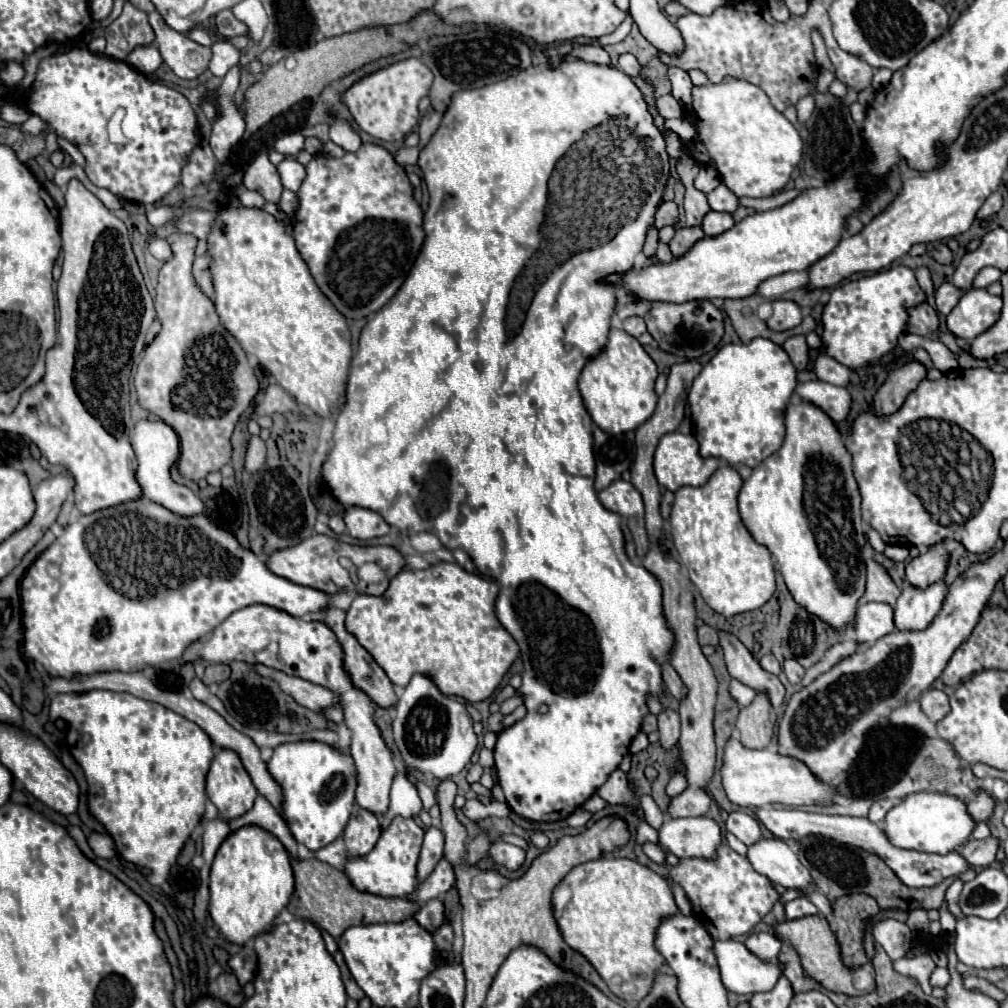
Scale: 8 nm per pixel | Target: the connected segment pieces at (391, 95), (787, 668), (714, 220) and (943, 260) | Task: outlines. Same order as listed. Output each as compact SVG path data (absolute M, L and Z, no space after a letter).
M405 58L401 62L393 62L377 72L371 72L363 78L359 78L357 82L353 82L345 92L341 92L341 102L349 108L353 120L357 122L357 126L367 132L369 136L377 138L377 140L403 140L411 130L413 126L417 124L419 120L419 100L423 96L427 96L429 88L431 88L431 82L433 82L433 76L431 76L431 70L429 68L423 68L423 64L417 60L417 58Z
M787 658L785 662L783 662L783 672L787 674L787 678L789 678L789 682L791 684L797 684L801 678L803 678L803 666L795 660L795 658Z
M709 212L703 218L701 228L703 228L705 236L719 236L719 234L727 232L733 224L735 224L735 220L729 212Z
M935 246L931 250L931 256L939 262L939 264L951 264L953 262L953 256L951 256L951 250L947 246Z

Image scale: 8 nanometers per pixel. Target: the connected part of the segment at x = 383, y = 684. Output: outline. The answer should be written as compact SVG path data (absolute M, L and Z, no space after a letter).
M329 606L329 608L325 610L323 624L329 626L329 628L335 632L335 636L337 636L341 648L343 648L343 670L351 676L353 686L355 686L357 690L365 692L375 704L379 704L379 706L383 706L383 708L391 708L391 706L397 702L393 684L391 684L391 680L387 678L387 674L383 672L383 668L373 660L373 656L359 644L359 640L355 638L355 634L351 634L351 632L345 628L345 612L339 610L339 608Z

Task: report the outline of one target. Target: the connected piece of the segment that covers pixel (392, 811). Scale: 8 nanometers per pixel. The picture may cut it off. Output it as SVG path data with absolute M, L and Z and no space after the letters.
M399 770L397 776L395 776L395 780L393 780L393 786L391 786L389 812L387 812L387 816L383 816L383 818L379 820L379 824L381 824L383 830L385 830L395 816L409 818L409 816L417 816L419 810L421 810L419 794L417 794L415 786L407 786L407 778L403 776L403 770Z

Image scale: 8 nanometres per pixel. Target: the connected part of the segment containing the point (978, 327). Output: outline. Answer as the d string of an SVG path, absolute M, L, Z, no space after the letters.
M969 290L961 296L959 304L947 316L947 328L965 340L975 340L987 332L1001 316L1001 296L993 296L987 290Z

